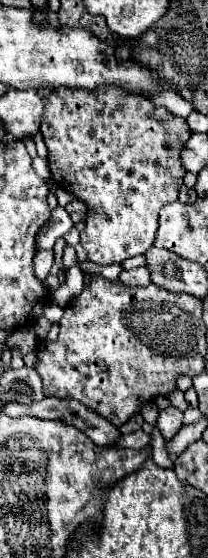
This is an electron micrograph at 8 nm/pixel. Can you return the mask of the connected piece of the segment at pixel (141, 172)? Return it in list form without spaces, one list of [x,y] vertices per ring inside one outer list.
[[[101,85],[95,91],[57,87],[45,99],[41,133],[49,153],[47,161],[53,181],[87,203],[89,219],[81,231],[81,245],[87,251],[89,261],[111,265],[143,255],[155,241],[161,207],[175,201],[179,187],[183,185],[185,169],[179,161],[179,149],[191,135],[187,123],[165,107],[155,107],[147,97],[137,97],[119,87]]]

